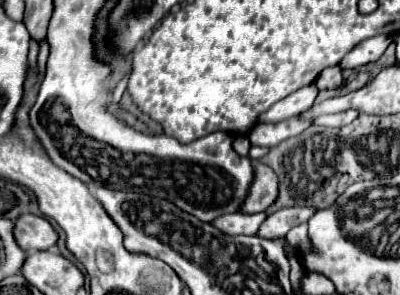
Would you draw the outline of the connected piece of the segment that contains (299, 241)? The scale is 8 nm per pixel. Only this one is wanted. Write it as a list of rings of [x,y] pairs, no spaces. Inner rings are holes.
[[[307,223],[293,227],[285,237],[287,237],[289,245],[295,247],[295,249],[301,249],[301,251],[307,251],[307,249],[311,251],[313,249],[311,243],[309,243],[309,235],[307,235]]]

